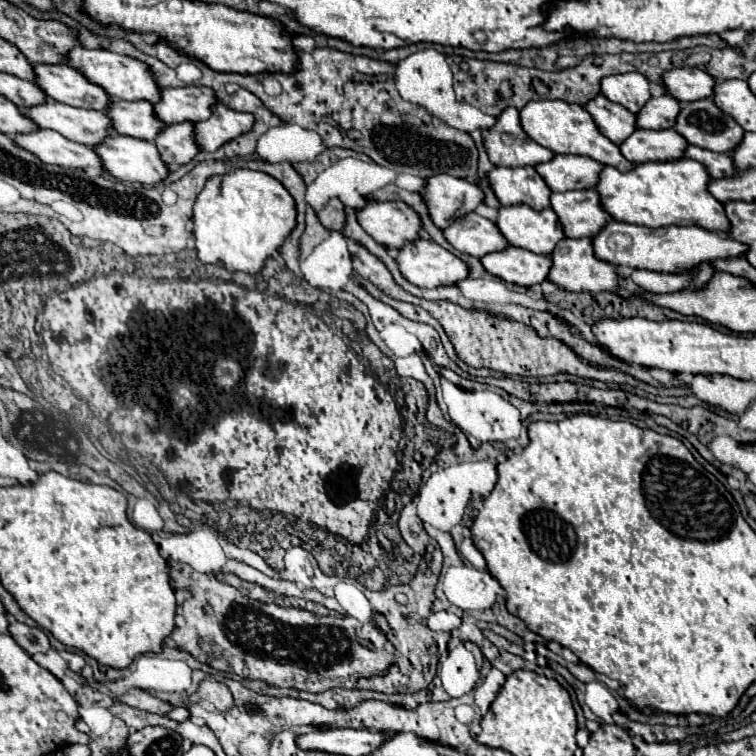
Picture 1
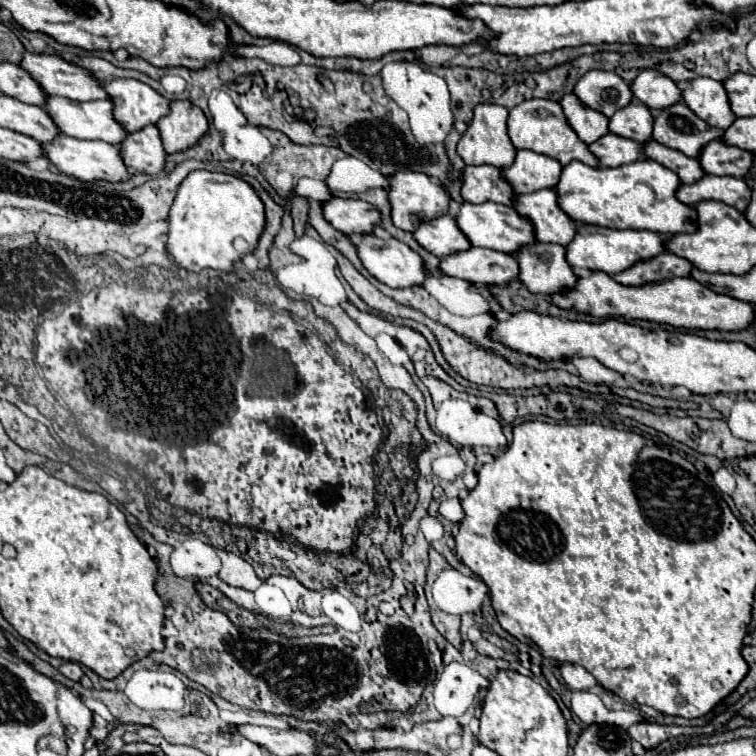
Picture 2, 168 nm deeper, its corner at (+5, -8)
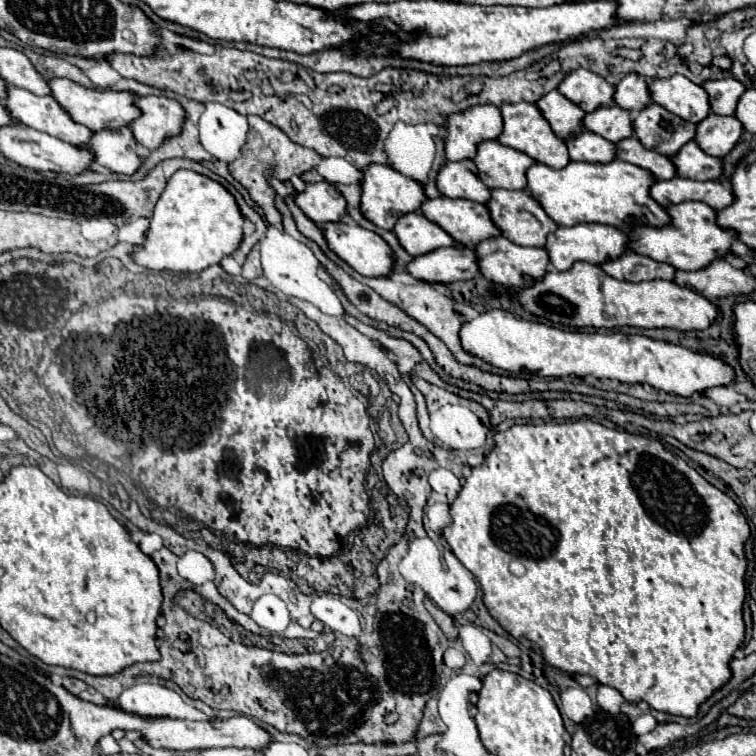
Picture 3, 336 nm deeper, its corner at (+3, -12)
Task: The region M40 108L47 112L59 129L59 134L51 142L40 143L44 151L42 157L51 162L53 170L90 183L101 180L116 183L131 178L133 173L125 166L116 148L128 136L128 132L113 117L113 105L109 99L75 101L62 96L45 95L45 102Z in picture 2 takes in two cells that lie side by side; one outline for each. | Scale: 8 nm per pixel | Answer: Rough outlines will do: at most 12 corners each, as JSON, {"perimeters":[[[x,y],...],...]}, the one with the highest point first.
{"perimeters":[[[45,95],[60,134],[117,145],[128,132],[109,99]],[[57,134],[40,143],[53,170],[84,182],[132,172],[114,144]]]}

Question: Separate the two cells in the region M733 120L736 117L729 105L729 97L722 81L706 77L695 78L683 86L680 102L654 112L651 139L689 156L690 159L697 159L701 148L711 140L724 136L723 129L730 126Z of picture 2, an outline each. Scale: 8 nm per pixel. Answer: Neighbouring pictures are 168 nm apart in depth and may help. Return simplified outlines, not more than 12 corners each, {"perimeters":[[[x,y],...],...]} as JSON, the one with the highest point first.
{"perimeters":[[[722,81],[683,86],[681,101],[710,126],[736,120]],[[683,101],[654,112],[651,139],[690,159],[724,136]]]}

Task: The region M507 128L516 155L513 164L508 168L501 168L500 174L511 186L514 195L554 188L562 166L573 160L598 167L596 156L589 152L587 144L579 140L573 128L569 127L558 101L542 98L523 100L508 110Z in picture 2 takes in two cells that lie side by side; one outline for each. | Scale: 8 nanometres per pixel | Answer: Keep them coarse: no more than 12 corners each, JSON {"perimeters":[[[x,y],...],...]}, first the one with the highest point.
{"perimeters":[[[523,100],[508,110],[515,149],[562,166],[596,156],[569,127],[558,101]],[[516,149],[500,174],[516,195],[554,188],[562,165]]]}

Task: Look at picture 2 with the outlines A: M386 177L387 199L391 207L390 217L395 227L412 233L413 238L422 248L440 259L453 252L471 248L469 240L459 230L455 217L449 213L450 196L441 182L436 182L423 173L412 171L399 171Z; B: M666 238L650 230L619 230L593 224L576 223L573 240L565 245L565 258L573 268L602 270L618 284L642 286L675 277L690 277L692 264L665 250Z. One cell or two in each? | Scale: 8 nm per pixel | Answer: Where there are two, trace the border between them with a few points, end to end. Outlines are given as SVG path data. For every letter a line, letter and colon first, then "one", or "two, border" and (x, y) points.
A: two, border (448, 212), (430, 219), (424, 219), (414, 228), (412, 233)
B: two, border (665, 252), (662, 251), (647, 259), (640, 259), (617, 271), (612, 277)

